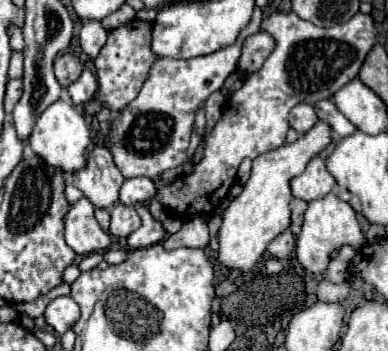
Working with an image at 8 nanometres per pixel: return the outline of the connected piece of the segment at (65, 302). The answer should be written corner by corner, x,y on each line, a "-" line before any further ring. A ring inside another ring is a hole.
59,296
55,300
51,300
51,304
47,306
43,318
45,322
57,332
57,334
63,334
67,332
69,328
73,328
73,324
79,320
81,312
79,312
79,306
73,302
71,296

